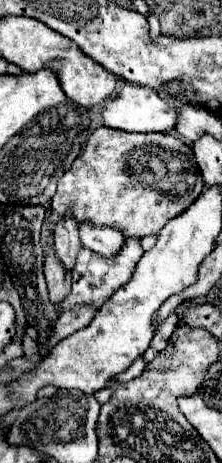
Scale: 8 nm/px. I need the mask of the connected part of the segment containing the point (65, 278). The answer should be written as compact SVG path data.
M45 244L45 278L49 288L49 300L59 308L65 300L65 296L71 292L71 274L57 264L57 256L53 252L53 244Z

